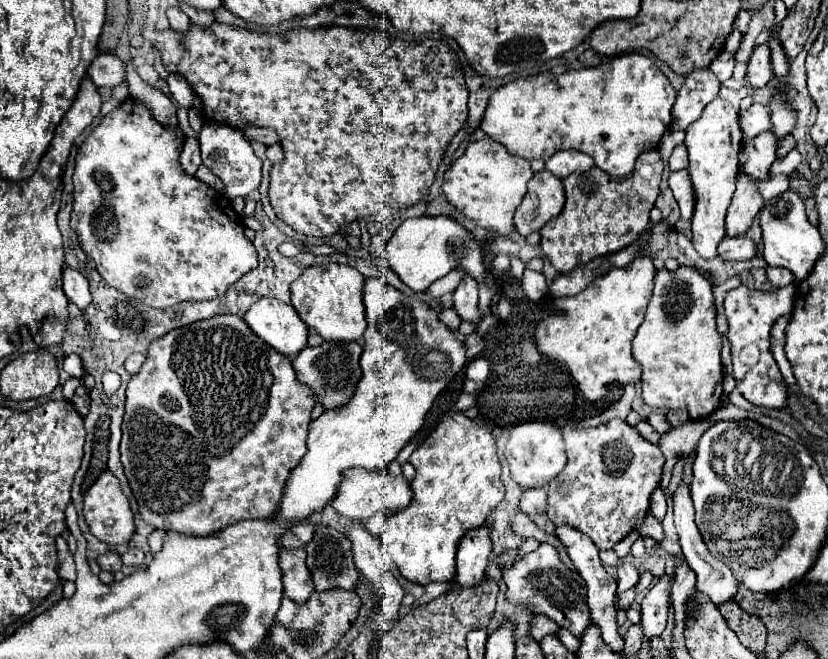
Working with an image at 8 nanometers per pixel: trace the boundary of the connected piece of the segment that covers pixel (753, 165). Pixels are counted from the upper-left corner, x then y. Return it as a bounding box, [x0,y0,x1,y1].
[741,132,775,182]

